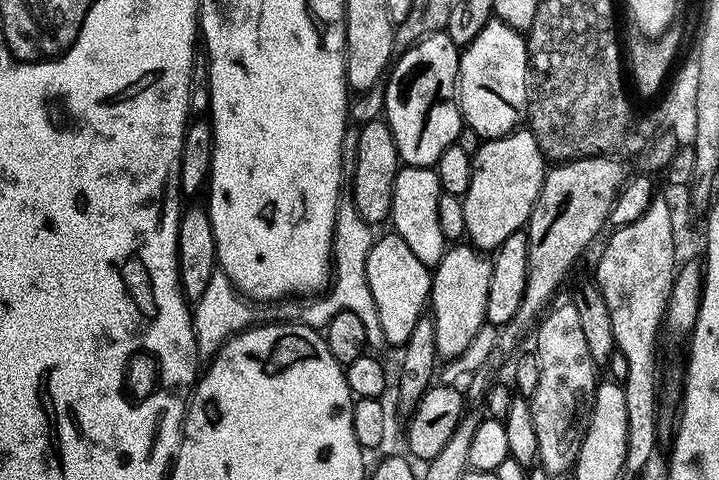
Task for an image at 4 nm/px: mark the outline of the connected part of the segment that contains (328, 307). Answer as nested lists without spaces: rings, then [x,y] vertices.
[[[351,194],[341,195],[340,213],[336,219],[336,241],[332,244],[334,257],[334,279],[330,287],[319,298],[308,298],[303,302],[288,302],[283,305],[284,312],[289,321],[302,323],[308,328],[317,330],[327,329],[329,322],[338,318],[338,314],[349,312],[358,314],[362,322],[366,322],[369,345],[383,345],[385,343],[380,325],[380,311],[374,302],[374,294],[370,290],[368,281],[368,263],[370,262],[370,250],[376,245],[378,236],[373,225],[367,224],[358,214],[356,203]]]

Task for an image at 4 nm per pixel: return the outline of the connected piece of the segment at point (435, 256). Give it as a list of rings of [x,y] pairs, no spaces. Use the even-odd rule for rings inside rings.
[[[401,167],[396,185],[394,186],[394,206],[390,221],[395,235],[410,246],[410,251],[416,255],[418,262],[429,270],[434,270],[448,253],[450,241],[442,232],[442,223],[439,222],[439,202],[442,195],[439,174],[436,168]]]

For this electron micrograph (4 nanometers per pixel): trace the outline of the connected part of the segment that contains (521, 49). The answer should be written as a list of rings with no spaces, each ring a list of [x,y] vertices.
[[[493,18],[486,30],[482,30],[482,34],[463,49],[458,99],[465,125],[474,129],[485,141],[497,140],[517,131],[527,121],[530,107],[527,39],[503,20]]]

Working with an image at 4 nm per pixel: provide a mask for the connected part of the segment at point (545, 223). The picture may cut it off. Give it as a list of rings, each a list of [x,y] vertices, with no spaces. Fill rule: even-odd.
[[[606,158],[582,159],[553,167],[547,173],[542,194],[539,196],[534,214],[531,216],[531,222],[526,229],[528,241],[530,242],[530,267],[527,270],[526,298],[523,299],[518,314],[498,333],[498,338],[488,360],[488,366],[491,369],[500,367],[502,361],[512,352],[518,348],[521,349],[522,343],[528,336],[526,334],[533,331],[533,328],[539,323],[540,317],[551,305],[549,299],[557,292],[574,264],[599,236],[604,226],[607,227],[611,219],[613,206],[630,178],[630,172],[627,172],[626,168],[627,165],[621,160]]]

